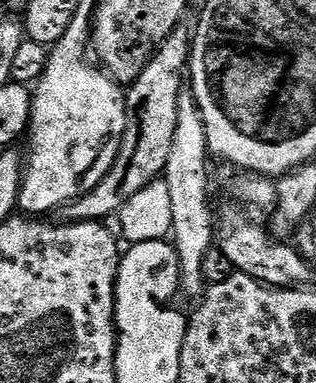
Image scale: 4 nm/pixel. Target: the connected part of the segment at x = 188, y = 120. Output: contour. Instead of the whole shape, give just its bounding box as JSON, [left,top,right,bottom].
[163,93,215,297]

